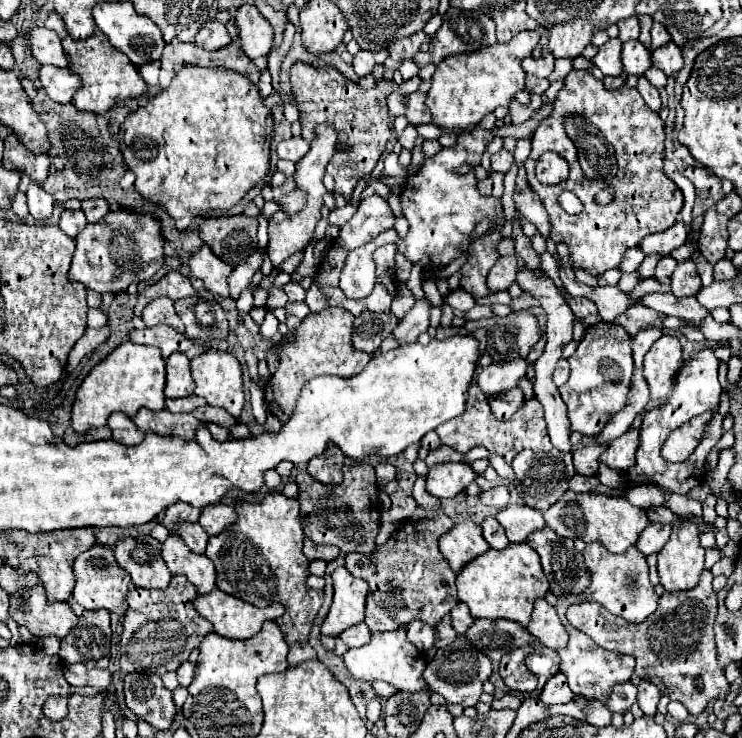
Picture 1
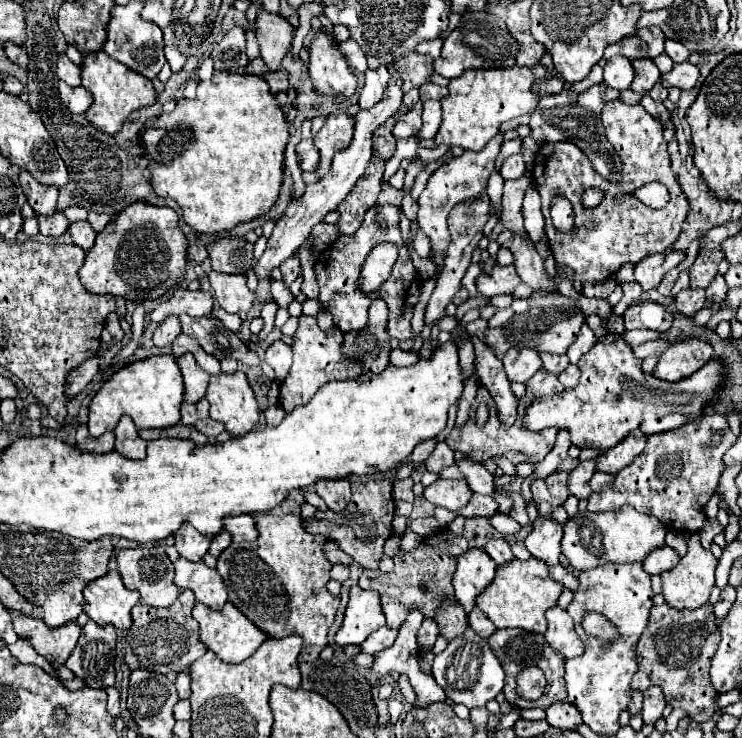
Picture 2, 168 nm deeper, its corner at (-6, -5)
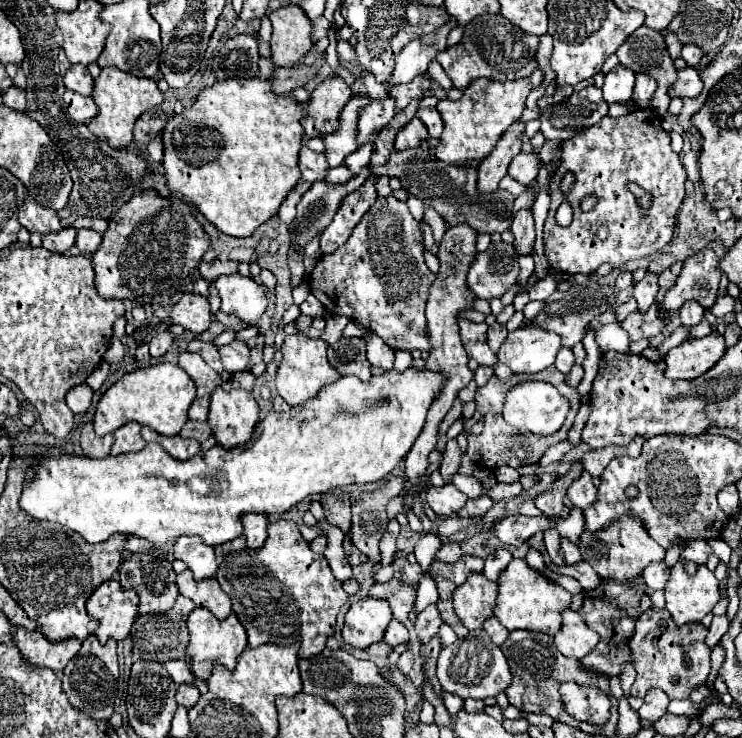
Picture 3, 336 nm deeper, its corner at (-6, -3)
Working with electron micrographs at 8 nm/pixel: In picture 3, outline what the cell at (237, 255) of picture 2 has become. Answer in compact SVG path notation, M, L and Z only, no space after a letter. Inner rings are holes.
M210 261L210 263L200 263L198 271L206 281L214 281L220 275L230 275L238 271L238 261Z

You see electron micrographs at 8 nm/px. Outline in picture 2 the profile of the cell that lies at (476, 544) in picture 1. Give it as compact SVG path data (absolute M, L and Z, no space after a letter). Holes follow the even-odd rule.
M470 549L468 553L460 555L458 569L452 577L454 585L454 597L464 607L464 611L472 611L476 605L476 597L488 583L492 583L496 571L496 563L482 551L482 549Z

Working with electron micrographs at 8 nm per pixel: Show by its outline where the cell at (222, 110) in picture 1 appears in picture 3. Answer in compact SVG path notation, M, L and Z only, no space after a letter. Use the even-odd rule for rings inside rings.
M254 77L254 79L228 79L228 81L216 81L214 85L206 87L204 91L200 91L196 103L190 109L184 109L182 113L174 115L168 119L164 131L162 131L162 143L164 143L164 177L166 177L166 187L172 193L182 195L182 199L186 203L190 203L192 207L196 207L220 233L226 235L234 235L234 237L248 237L252 235L252 231L262 225L264 221L268 221L278 209L280 203L284 201L284 197L294 189L294 185L300 179L300 169L298 169L298 151L302 147L302 125L300 119L304 117L304 109L300 109L298 101L292 95L274 95L270 91L270 83L268 79L262 77Z

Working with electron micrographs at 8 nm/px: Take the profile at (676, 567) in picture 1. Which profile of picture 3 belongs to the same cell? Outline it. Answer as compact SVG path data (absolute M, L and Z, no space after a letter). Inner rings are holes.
M680 559L670 569L670 579L664 589L666 609L672 613L676 625L702 621L702 617L710 613L720 599L718 579L706 565L698 565L694 575L688 575L684 565L686 559Z

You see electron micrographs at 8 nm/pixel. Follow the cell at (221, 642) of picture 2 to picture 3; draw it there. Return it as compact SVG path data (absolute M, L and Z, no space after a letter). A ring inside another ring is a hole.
M196 607L188 615L188 629L190 629L190 645L188 645L186 651L192 657L192 671L194 671L194 675L198 675L200 679L208 679L210 663L220 663L220 665L226 665L228 669L234 669L236 667L236 659L248 647L246 629L238 621L236 613L230 613L224 621L220 621L208 609Z

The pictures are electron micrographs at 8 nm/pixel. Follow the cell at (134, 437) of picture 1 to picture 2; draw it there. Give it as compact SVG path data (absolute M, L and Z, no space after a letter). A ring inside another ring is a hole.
M122 417L114 429L116 435L116 451L126 459L144 459L146 457L146 441L140 439L136 425L132 419Z

